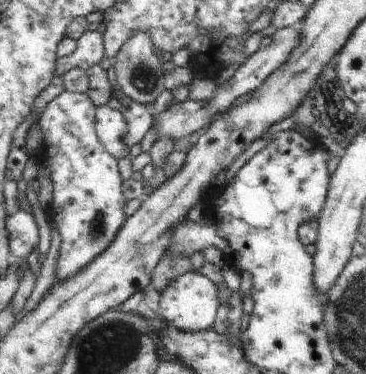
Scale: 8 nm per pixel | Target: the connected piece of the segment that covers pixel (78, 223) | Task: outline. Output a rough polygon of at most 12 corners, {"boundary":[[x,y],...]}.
{"boundary":[[63,90],[37,119],[61,235],[57,282],[127,219],[96,106]]}

